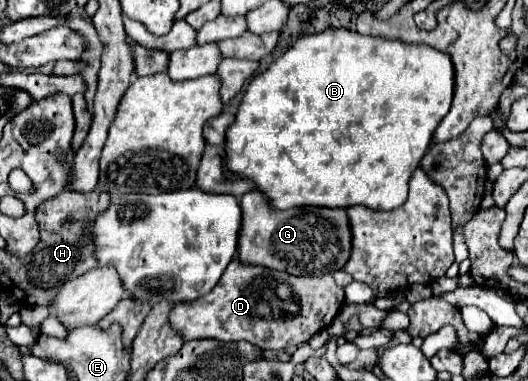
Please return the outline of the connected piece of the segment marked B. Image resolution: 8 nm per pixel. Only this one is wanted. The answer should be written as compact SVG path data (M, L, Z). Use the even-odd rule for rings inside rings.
M325 29L323 33L315 33L309 37L301 37L295 45L283 53L267 71L253 77L249 87L243 93L233 125L229 125L225 133L225 165L227 169L255 183L255 189L265 195L267 203L275 211L293 209L293 207L353 207L363 205L375 211L393 211L401 207L407 199L407 181L411 173L419 167L425 151L431 145L433 131L441 123L441 119L449 113L453 99L453 63L449 55L441 51L433 51L431 47L409 47L407 43L393 43L385 39L369 39L365 35L347 31L347 29Z

